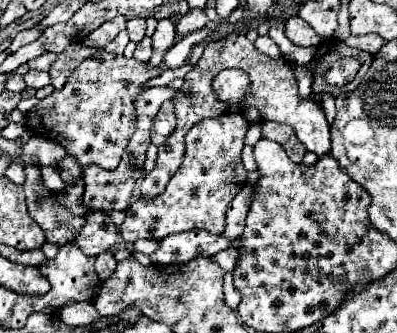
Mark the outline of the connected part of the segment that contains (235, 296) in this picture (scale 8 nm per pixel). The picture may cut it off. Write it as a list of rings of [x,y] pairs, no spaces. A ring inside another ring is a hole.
[[[225,273],[225,281],[223,281],[223,293],[225,293],[225,303],[235,309],[239,305],[239,293],[233,287],[233,277],[231,273]]]

